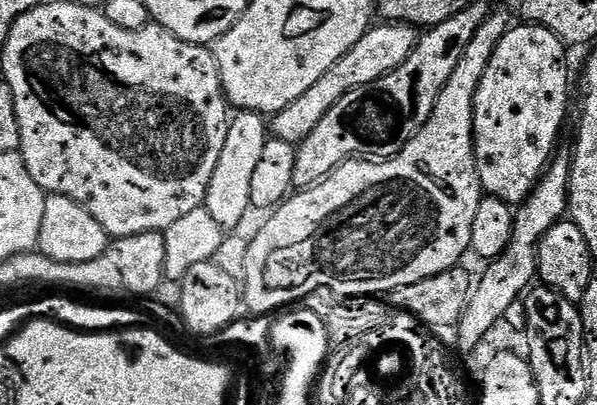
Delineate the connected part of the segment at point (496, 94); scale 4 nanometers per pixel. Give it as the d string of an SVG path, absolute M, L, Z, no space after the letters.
M521 22L495 46L487 74L479 82L473 107L473 148L477 152L477 173L482 189L511 206L520 206L540 182L550 160L558 151L557 139L569 112L569 64L565 61L567 45L541 24Z

